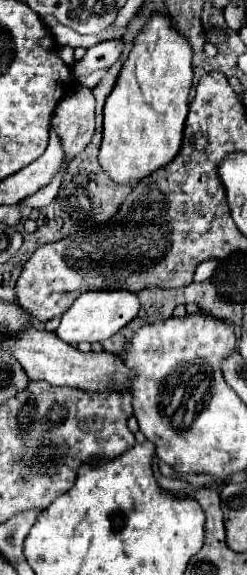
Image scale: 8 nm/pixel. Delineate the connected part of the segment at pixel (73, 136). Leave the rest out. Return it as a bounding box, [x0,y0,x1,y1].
[52,88,94,160]

